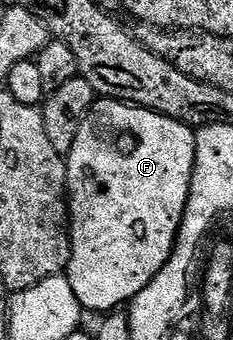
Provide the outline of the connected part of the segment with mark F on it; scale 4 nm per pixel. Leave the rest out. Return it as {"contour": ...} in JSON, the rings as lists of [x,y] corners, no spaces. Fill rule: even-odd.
{"contour":[[[100,98],[65,158],[71,229],[71,260],[65,274],[80,308],[111,313],[150,287],[173,253],[195,168],[195,131],[156,111]]]}

